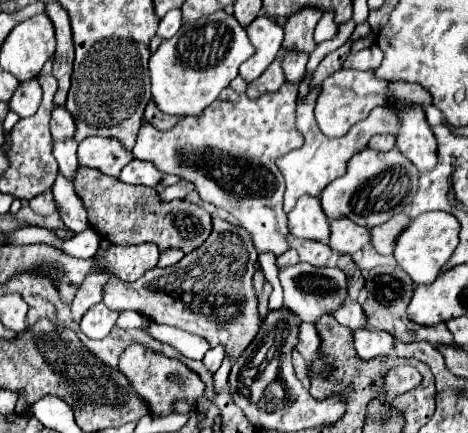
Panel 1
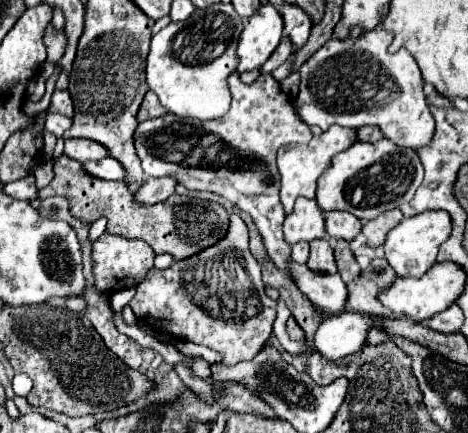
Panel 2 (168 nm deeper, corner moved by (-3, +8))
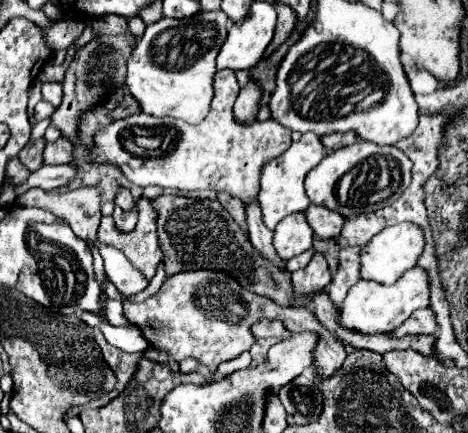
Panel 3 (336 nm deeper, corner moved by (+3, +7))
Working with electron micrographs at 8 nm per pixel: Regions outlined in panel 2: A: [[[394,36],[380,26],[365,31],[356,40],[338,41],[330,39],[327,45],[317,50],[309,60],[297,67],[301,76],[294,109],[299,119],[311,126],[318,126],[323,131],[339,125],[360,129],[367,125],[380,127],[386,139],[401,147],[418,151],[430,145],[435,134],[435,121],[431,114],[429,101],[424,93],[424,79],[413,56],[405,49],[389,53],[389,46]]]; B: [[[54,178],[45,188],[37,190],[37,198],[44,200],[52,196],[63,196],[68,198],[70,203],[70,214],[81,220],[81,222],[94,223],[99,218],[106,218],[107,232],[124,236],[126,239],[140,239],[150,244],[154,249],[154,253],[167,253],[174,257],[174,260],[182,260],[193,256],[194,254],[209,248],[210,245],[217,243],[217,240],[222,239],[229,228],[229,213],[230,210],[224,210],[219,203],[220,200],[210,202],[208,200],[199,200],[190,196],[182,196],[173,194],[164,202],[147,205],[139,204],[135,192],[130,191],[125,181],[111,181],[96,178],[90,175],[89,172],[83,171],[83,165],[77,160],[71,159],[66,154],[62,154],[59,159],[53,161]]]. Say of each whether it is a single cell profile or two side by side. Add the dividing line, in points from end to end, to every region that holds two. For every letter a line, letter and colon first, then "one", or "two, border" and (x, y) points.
A: one
B: one

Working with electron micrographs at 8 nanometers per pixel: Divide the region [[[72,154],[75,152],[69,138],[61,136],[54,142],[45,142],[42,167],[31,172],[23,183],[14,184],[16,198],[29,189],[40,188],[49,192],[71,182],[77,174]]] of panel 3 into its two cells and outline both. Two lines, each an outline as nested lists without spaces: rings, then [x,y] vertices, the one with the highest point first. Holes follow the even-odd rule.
[[[64,136],[58,137],[54,142],[45,142],[43,152],[43,164],[64,165],[74,162],[74,147],[70,139]]]
[[[72,163],[64,165],[42,164],[40,169],[31,172],[26,181],[14,184],[14,193],[17,198],[33,188],[40,188],[46,192],[53,191],[71,182],[76,174],[77,168]]]

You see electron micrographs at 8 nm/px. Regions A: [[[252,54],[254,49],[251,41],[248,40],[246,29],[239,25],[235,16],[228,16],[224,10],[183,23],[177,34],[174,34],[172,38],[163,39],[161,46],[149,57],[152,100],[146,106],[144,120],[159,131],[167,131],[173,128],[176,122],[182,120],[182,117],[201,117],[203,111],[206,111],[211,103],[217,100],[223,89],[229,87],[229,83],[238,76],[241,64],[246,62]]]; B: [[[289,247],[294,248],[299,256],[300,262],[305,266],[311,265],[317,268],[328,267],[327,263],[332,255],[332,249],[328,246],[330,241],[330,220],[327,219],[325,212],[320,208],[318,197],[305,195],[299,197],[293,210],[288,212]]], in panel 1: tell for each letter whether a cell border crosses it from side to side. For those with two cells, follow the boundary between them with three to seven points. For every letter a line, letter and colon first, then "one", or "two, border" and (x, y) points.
A: two, border (152, 100), (159, 110), (181, 117)
B: two, border (290, 232), (296, 238), (314, 239), (327, 243)

